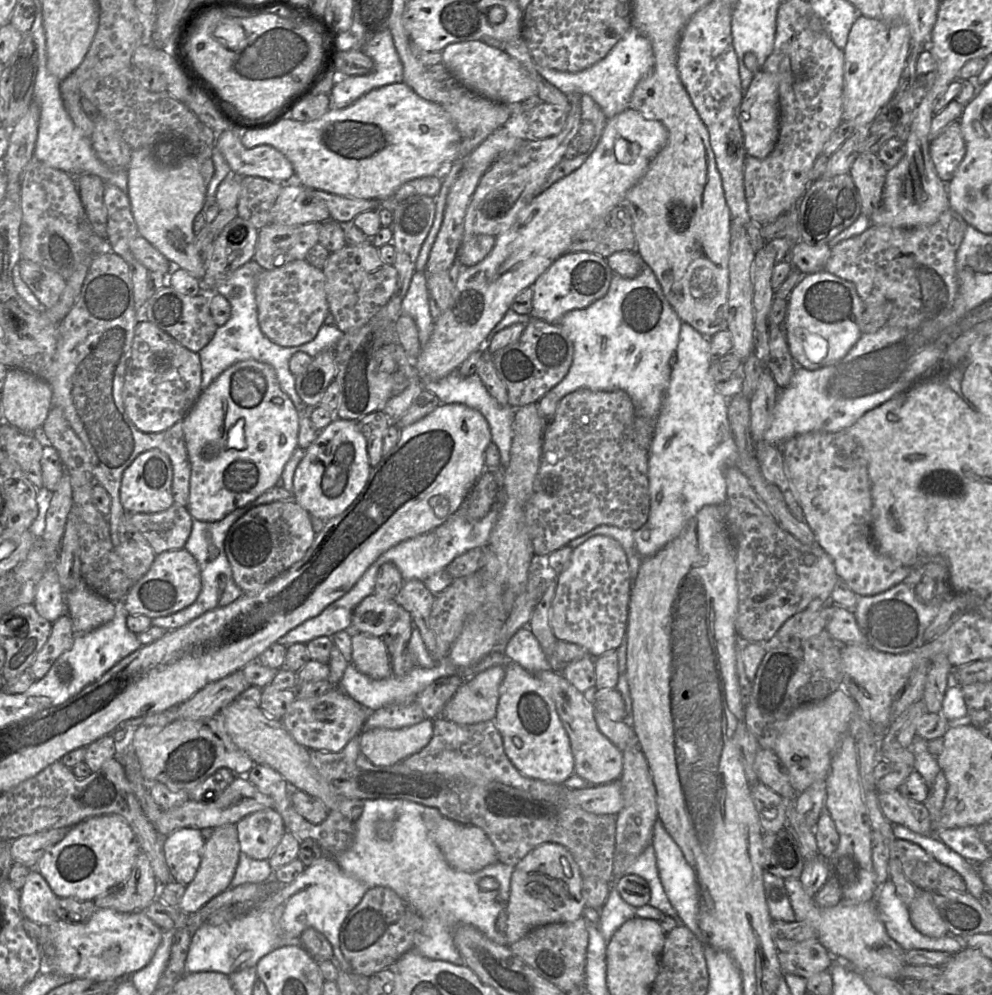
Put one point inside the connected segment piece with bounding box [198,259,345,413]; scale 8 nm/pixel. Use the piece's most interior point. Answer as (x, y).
(240, 338)

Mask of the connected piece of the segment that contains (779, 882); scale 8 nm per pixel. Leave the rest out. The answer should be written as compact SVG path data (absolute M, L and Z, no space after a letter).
M763 869L763 888L766 905L772 920L795 921L784 879Z

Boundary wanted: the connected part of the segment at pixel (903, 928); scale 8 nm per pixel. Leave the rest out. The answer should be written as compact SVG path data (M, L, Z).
M889 879L875 888L875 902L888 935L905 951L924 949L954 955L966 947L951 934L932 938L916 930L910 921L908 906L897 895L895 885Z

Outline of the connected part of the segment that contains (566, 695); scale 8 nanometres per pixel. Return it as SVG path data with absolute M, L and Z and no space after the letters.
M552 670L541 671L536 677L548 688L555 703L559 718L568 734L574 758L575 773L592 786L600 786L619 779L623 770L623 752L614 745L597 727L595 721L595 708L592 704L590 689L587 692L577 690L560 672Z

